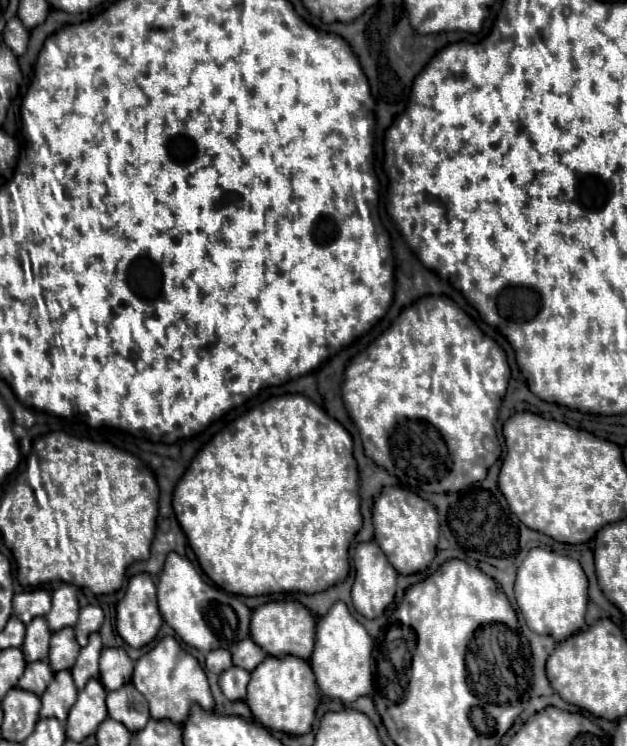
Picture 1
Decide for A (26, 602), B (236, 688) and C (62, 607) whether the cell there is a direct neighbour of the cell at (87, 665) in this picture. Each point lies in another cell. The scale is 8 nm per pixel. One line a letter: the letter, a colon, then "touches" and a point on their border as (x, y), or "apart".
A: apart
B: apart
C: apart

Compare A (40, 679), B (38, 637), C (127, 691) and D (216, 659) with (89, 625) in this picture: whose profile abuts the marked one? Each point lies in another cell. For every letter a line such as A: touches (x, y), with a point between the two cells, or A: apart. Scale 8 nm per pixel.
A: apart
B: apart
C: apart
D: apart

